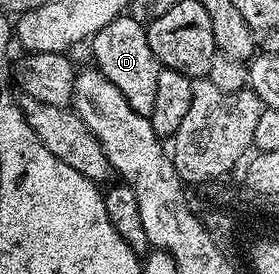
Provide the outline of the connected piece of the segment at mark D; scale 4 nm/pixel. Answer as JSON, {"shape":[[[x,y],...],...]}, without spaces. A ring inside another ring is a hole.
{"shape":[[[121,16],[110,20],[106,28],[102,28],[90,39],[92,58],[96,61],[93,63],[100,69],[102,76],[106,76],[106,80],[110,80],[110,84],[114,84],[114,88],[118,88],[122,96],[126,96],[126,104],[130,104],[134,112],[150,116],[154,112],[158,72],[162,67],[154,52],[150,52],[145,23],[128,17]]]}

